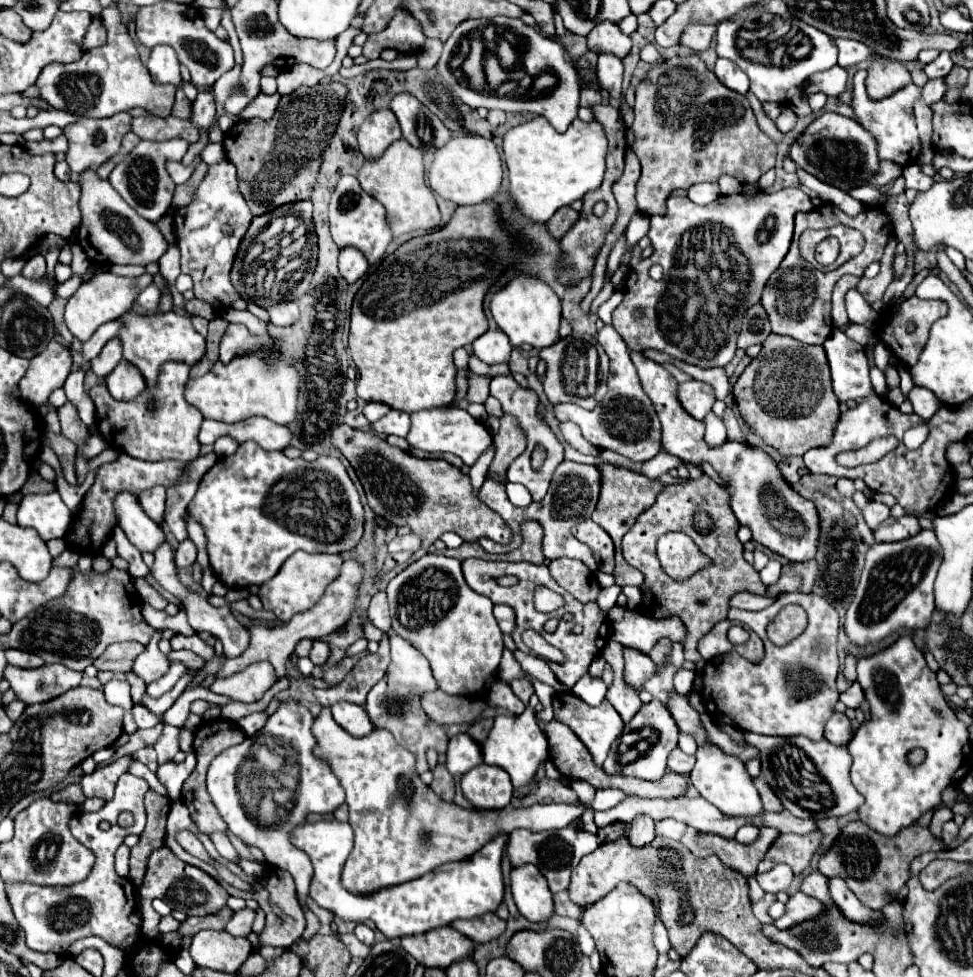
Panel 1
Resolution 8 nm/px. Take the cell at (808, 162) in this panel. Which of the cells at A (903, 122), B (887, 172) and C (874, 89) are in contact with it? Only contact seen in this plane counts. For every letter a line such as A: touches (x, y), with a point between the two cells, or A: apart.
A: touches (871, 136)
B: touches (875, 172)
C: apart

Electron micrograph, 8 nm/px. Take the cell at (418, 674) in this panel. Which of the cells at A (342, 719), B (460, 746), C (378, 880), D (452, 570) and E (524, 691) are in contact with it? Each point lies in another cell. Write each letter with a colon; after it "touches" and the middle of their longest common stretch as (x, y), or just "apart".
A: touches (369, 716)
B: touches (446, 745)
C: touches (401, 746)
D: touches (420, 653)
E: apart

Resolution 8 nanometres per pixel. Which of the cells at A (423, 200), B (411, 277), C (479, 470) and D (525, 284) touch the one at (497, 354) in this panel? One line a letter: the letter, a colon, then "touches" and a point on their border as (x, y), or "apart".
A: apart
B: touches (478, 336)
C: apart
D: touches (505, 334)

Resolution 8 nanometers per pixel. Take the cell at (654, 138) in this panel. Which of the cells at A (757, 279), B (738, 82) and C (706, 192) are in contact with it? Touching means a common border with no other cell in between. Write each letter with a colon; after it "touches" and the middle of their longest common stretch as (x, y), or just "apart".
A: touches (666, 208)
B: touches (727, 86)
C: touches (701, 182)

